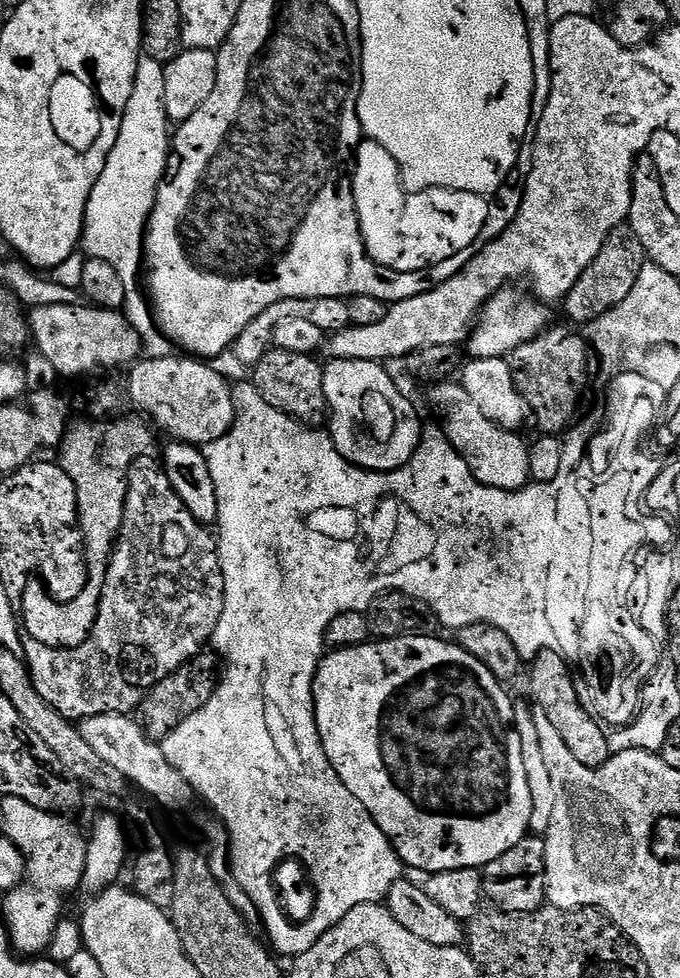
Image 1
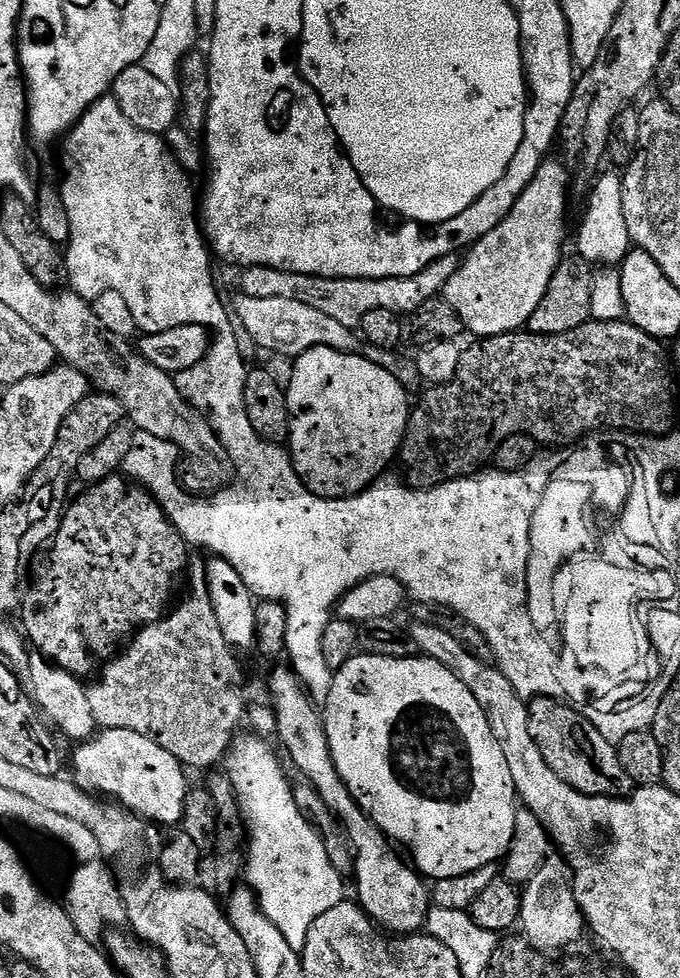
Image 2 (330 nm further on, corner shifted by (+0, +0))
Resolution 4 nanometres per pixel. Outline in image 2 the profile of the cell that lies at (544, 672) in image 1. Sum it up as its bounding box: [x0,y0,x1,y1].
[527,696,634,798]

